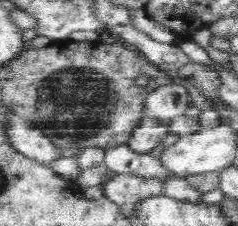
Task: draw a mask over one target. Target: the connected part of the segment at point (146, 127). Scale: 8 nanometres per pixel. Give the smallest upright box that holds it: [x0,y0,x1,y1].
[128,114,172,152]

